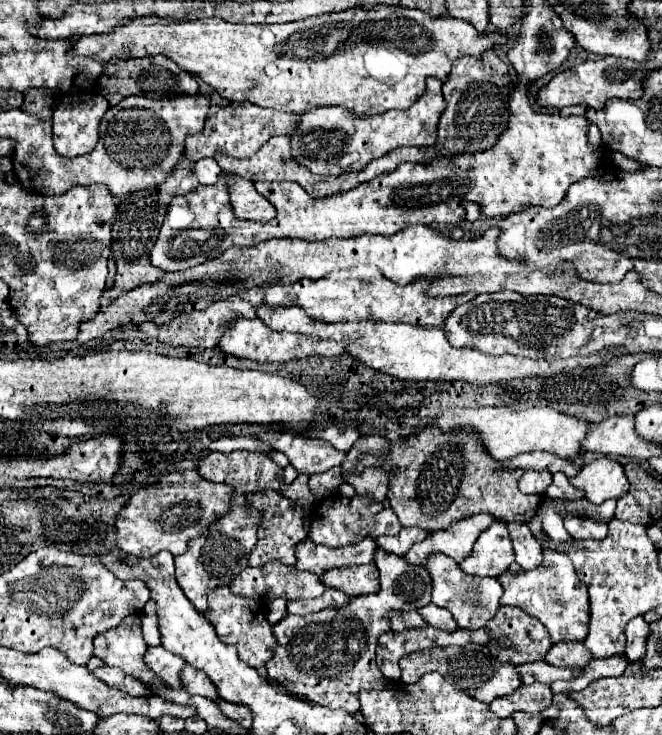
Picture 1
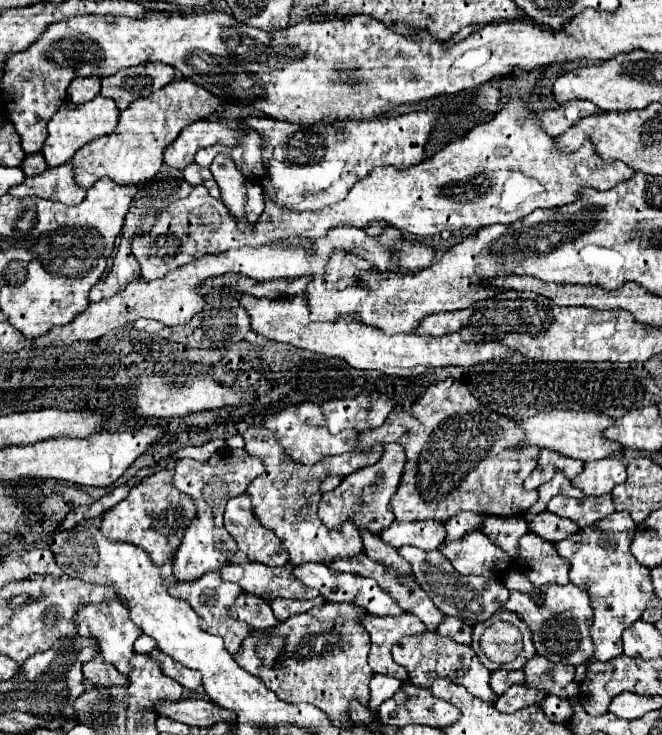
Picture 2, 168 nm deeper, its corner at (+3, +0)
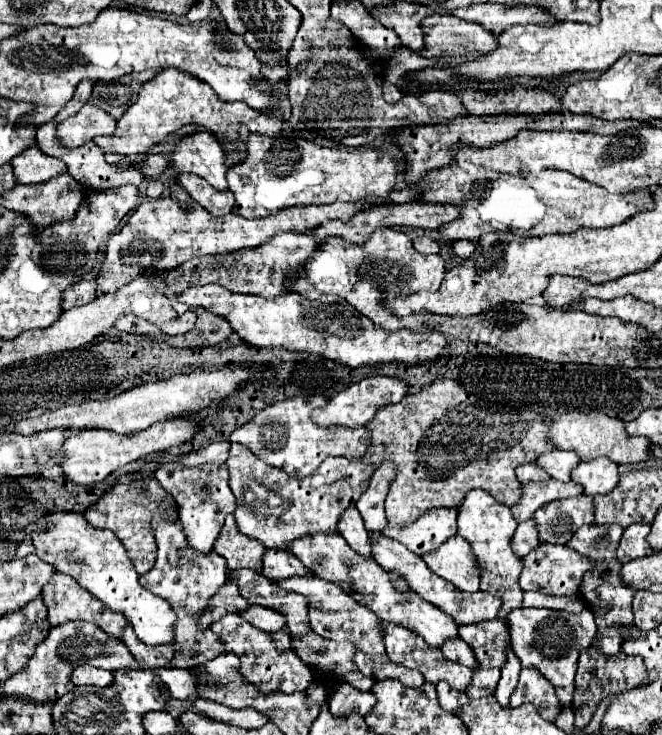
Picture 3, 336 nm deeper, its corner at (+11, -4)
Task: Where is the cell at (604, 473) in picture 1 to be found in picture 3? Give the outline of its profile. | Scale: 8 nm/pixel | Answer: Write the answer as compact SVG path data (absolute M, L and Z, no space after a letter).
M607 457L583 461L571 473L571 481L583 485L585 495L589 495L589 497L605 495L605 493L613 491L617 485L617 479L619 479L617 463L613 463Z

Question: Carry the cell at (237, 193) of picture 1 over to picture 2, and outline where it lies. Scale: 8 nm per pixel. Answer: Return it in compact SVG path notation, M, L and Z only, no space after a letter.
M217 155L211 163L211 173L221 189L225 207L229 207L229 211L239 219L245 219L245 203L247 203L245 177L235 167L233 159L227 155Z

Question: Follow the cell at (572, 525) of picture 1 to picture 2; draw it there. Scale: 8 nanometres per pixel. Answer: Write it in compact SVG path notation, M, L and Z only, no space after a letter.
M543 511L543 513L535 515L535 517L531 517L529 531L539 535L545 541L557 543L557 541L567 539L569 535L573 535L577 531L577 527L569 519L563 519L563 517L557 517L557 515L549 513L549 511Z

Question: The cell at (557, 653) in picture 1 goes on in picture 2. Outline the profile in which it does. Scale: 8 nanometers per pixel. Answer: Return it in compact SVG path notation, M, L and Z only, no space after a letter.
M535 655L533 659L529 659L529 663L523 667L523 671L525 671L525 687L533 687L533 689L543 691L545 695L557 695L561 699L569 699L569 697L577 695L579 683L573 683L573 679L575 679L575 667L555 665L555 663L549 663L545 657Z

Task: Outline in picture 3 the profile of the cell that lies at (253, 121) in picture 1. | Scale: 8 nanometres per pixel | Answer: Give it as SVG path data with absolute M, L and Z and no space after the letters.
M155 153L155 155L147 155L143 161L139 161L139 167L141 167L141 173L145 177L155 177L159 173L163 173L167 169L167 157L165 153Z

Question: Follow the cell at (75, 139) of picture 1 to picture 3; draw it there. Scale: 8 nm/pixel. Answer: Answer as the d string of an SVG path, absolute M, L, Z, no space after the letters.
M85 103L83 109L57 125L57 141L65 147L79 147L97 135L113 135L115 119L99 107Z

